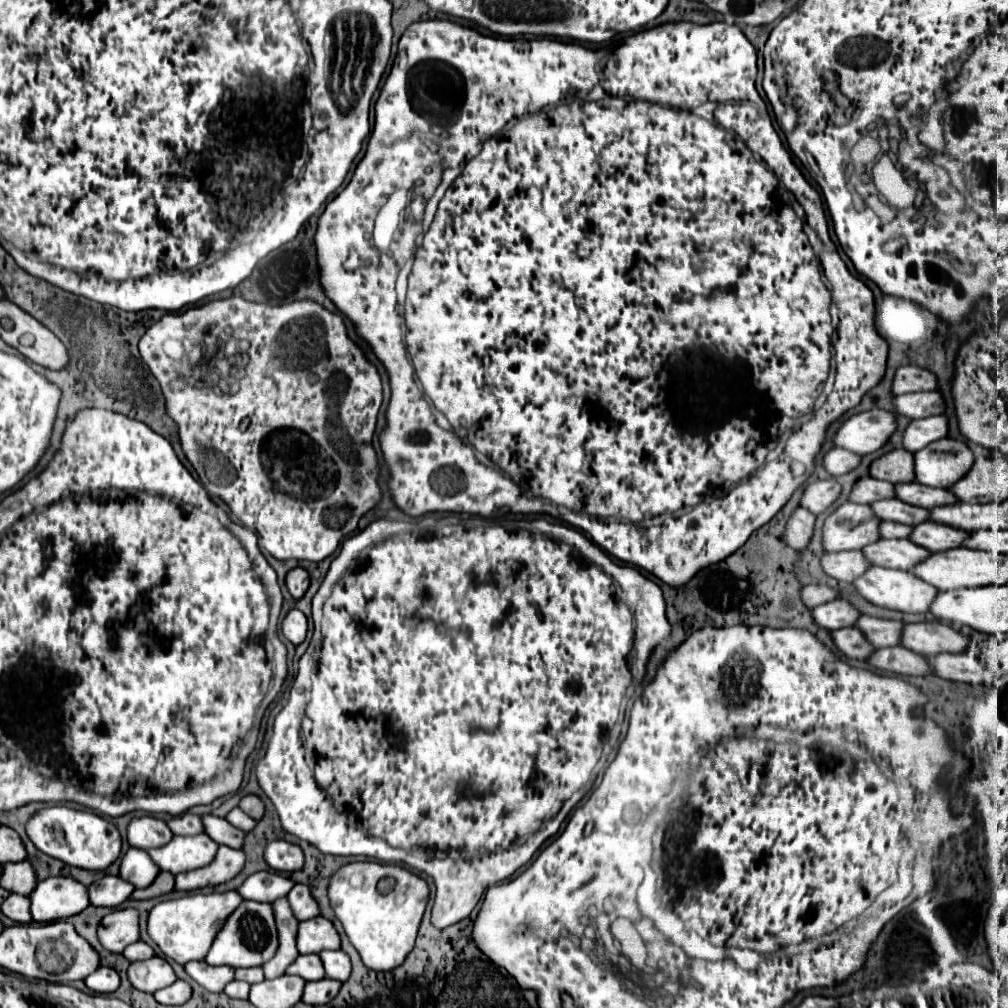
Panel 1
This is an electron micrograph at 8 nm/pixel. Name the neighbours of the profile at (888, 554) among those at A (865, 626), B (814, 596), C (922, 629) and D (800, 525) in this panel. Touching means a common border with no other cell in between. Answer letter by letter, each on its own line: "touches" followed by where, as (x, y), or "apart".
A: apart
B: apart
C: apart
D: apart

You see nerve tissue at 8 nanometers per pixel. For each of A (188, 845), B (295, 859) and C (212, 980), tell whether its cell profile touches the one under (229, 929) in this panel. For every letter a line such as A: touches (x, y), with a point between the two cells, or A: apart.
A: apart
B: apart
C: touches (219, 965)

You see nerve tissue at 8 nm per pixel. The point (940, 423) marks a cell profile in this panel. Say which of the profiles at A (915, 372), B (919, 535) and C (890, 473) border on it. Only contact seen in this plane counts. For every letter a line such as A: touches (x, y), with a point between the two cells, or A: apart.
A: apart
B: apart
C: touches (907, 450)

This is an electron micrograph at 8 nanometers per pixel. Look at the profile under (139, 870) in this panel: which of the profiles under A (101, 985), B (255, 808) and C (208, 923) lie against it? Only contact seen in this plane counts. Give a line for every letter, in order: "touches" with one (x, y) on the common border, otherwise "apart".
A: apart
B: apart
C: apart

